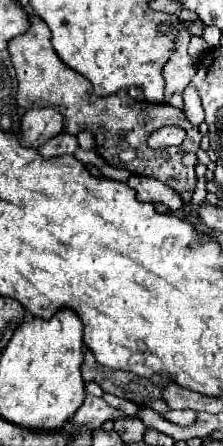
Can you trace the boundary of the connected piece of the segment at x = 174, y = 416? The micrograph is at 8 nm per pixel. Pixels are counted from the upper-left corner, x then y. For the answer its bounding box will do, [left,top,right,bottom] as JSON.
[164,411,198,427]

